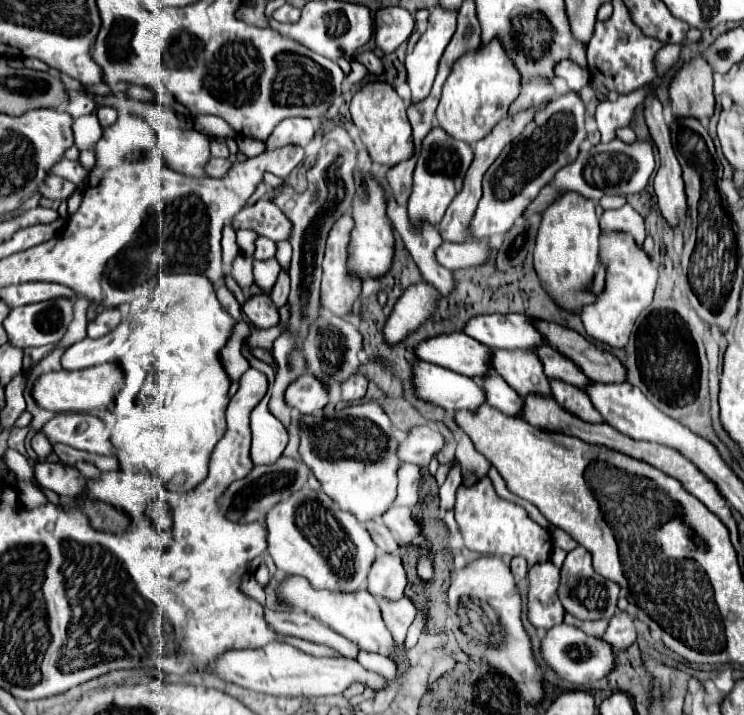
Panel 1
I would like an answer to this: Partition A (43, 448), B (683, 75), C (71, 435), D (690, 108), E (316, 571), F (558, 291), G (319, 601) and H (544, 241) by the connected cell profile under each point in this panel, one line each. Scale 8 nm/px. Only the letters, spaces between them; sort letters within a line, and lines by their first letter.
A
B D
C
E
F H
G

